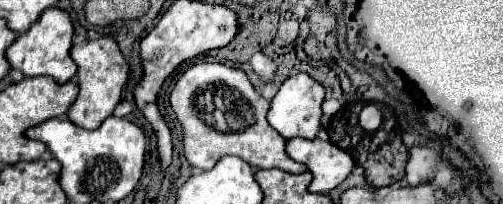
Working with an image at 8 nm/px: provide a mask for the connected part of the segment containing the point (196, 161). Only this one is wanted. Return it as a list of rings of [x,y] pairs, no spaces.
[[[219,63],[191,65],[177,81],[171,93],[171,107],[183,125],[183,147],[187,161],[199,169],[213,169],[217,159],[235,155],[259,169],[281,169],[287,173],[303,173],[307,167],[293,161],[285,151],[285,139],[267,123],[269,101],[255,91],[241,69]]]

